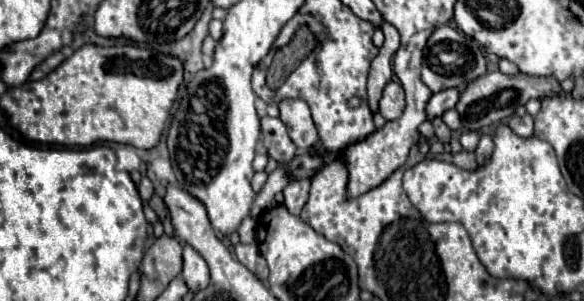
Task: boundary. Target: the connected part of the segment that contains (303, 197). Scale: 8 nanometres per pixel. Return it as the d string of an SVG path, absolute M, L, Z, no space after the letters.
M301 178L301 180L291 180L291 184L287 184L287 188L283 190L283 196L285 196L285 208L299 216L303 206L307 204L307 198L309 198L309 188L311 188L311 180L313 178Z

